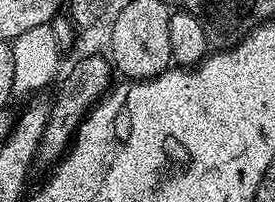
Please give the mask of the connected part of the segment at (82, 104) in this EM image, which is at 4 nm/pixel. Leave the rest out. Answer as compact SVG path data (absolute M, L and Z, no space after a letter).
M104 53L102 54L93 54L90 58L85 58L82 62L75 63L73 71L69 75L66 73L60 79L59 85L56 87L56 90L58 89L57 100L52 101L47 128L43 128L43 136L37 149L37 158L40 161L43 160L49 162L48 164L53 164L60 160L65 155L66 150L69 149L73 136L77 133L79 124L85 119L89 109L104 94L109 93L111 83L115 78L115 70L111 65L110 59Z

